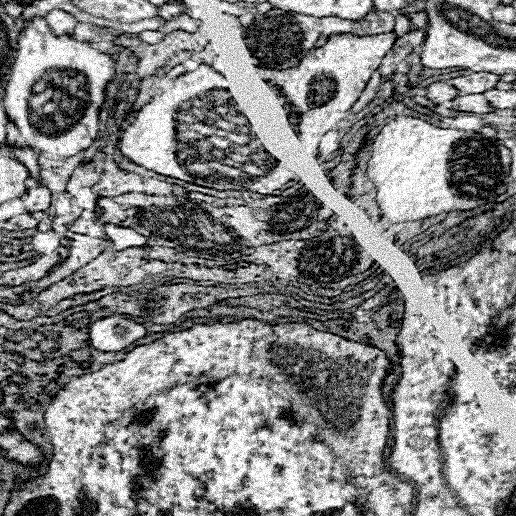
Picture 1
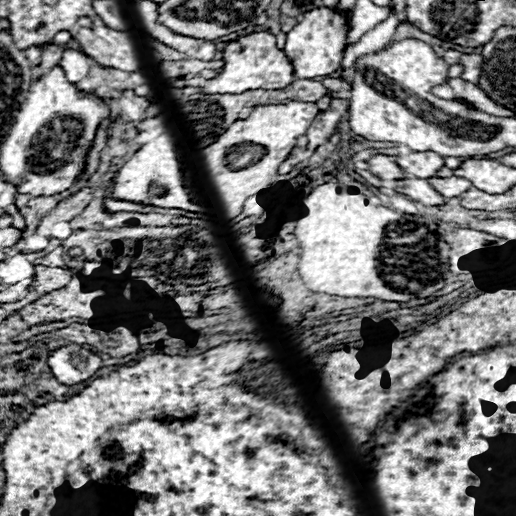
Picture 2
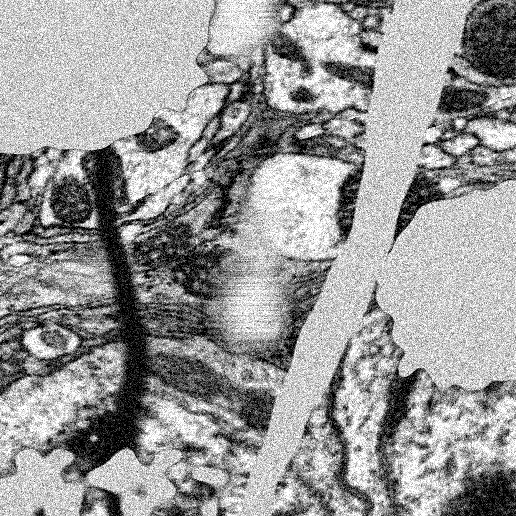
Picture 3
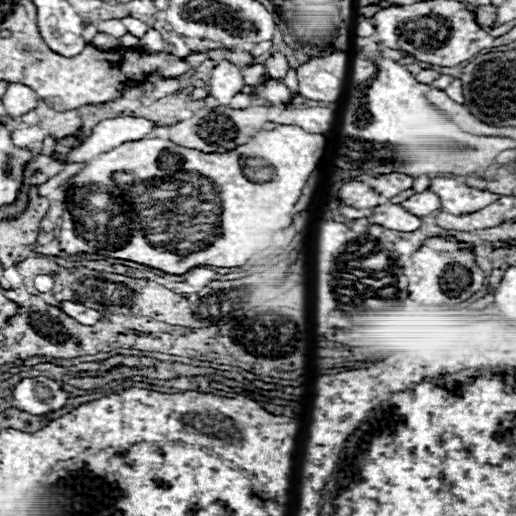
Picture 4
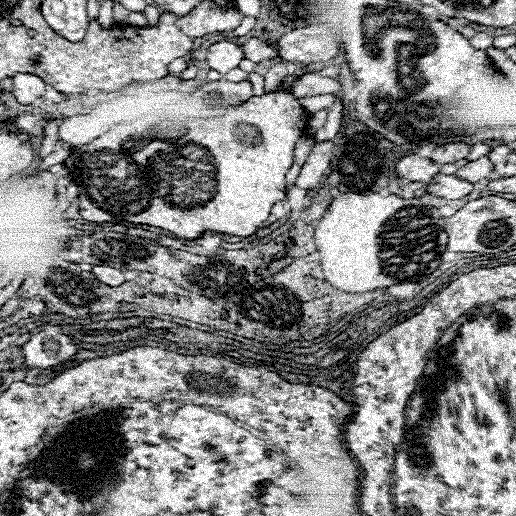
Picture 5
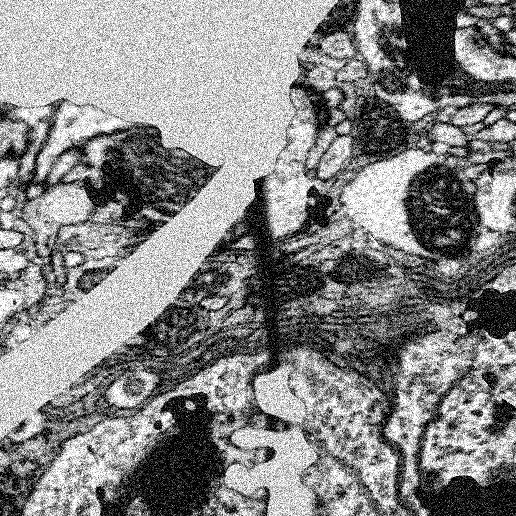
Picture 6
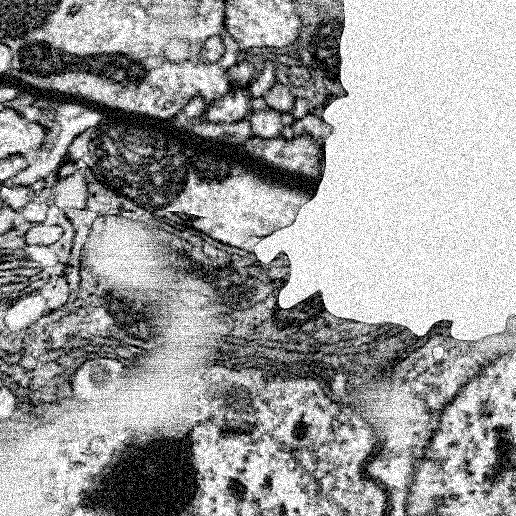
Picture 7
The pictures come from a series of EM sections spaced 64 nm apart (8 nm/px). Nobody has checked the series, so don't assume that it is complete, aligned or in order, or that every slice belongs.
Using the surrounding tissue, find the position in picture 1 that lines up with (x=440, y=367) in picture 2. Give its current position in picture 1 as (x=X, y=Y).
(x=503, y=297)

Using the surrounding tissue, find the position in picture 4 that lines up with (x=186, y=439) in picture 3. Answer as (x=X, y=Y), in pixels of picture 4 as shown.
(x=217, y=494)

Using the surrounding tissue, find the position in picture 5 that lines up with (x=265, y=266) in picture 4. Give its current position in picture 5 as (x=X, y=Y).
(x=269, y=237)

